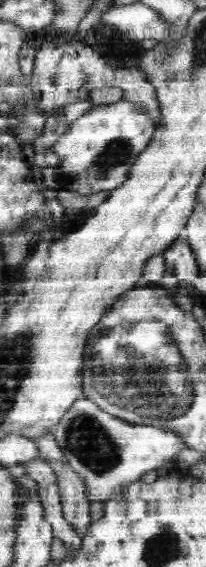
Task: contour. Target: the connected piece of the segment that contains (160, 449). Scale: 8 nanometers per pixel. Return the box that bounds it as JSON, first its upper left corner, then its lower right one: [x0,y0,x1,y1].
[52,397,187,501]

